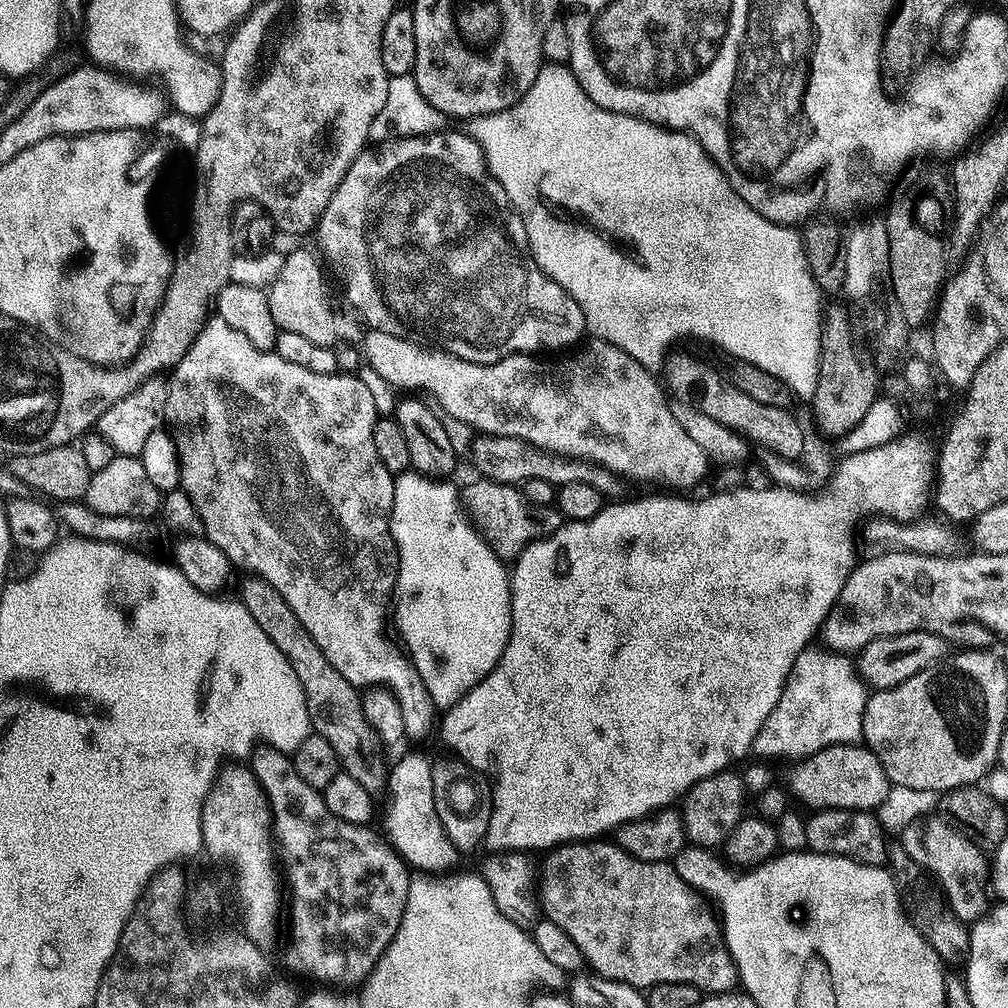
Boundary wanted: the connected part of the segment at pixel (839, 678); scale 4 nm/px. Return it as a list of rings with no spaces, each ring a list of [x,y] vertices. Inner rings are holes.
[[[805,649],[795,660],[782,698],[752,743],[755,757],[786,756],[800,762],[832,745],[861,741],[862,714],[869,697],[867,685],[847,655],[814,649]]]

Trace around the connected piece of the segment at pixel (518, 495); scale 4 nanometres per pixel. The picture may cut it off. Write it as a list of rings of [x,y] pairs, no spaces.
[[[479,478],[466,488],[466,506],[470,518],[483,536],[485,542],[492,547],[498,559],[505,562],[515,561],[517,556],[530,546],[533,540],[541,540],[554,534],[566,523],[559,508],[547,504],[538,506],[529,504],[523,491],[514,484],[499,484],[497,480]]]

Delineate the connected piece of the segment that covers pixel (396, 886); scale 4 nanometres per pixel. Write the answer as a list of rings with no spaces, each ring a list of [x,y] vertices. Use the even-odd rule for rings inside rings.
[[[265,747],[263,750],[257,751],[255,755],[251,757],[250,760],[250,769],[256,776],[256,781],[260,783],[260,789],[264,791],[264,797],[268,800],[268,809],[272,812],[272,835],[274,837],[274,848],[278,853],[278,864],[281,868],[284,867],[284,878],[282,874],[282,880],[288,883],[288,906],[286,902],[286,916],[288,912],[288,945],[284,948],[284,968],[283,971],[285,973],[293,972],[296,976],[305,976],[308,980],[317,980],[318,985],[326,986],[322,984],[333,984],[333,989],[336,990],[350,990],[346,988],[352,988],[355,986],[363,985],[364,981],[367,980],[368,975],[374,970],[374,966],[378,961],[382,958],[382,954],[387,948],[390,946],[390,942],[394,938],[394,934],[398,934],[398,926],[402,922],[402,914],[406,910],[406,898],[408,897],[408,886],[410,883],[410,869],[407,864],[404,863],[403,860],[400,859],[399,856],[396,855],[395,852],[392,851],[391,847],[383,839],[378,840],[374,833],[371,832],[371,827],[362,825],[362,824],[351,824],[350,822],[342,822],[342,818],[334,818],[334,814],[330,814],[330,810],[326,810],[326,802],[324,801],[321,789],[315,788],[314,786],[310,786],[306,782],[302,782],[302,778],[298,778],[298,774],[294,770],[294,766],[292,765],[292,757],[287,752],[278,752],[275,748]]]

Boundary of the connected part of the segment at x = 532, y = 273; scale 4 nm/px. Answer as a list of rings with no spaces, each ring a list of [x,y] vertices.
[[[448,131],[429,132],[427,136],[402,136],[365,147],[360,157],[350,166],[346,178],[342,178],[338,190],[334,190],[326,210],[320,216],[319,224],[328,224],[328,220],[344,220],[344,212],[356,212],[356,228],[360,228],[360,220],[364,220],[364,236],[368,236],[368,248],[372,248],[372,260],[376,260],[376,268],[380,268],[380,280],[384,280],[384,292],[388,292],[392,308],[396,308],[400,316],[408,316],[412,324],[420,324],[424,332],[432,332],[436,340],[444,340],[443,351],[452,356],[462,358],[466,362],[493,364],[507,356],[548,354],[544,352],[552,352],[555,348],[571,349],[579,345],[585,339],[584,332],[586,333],[584,307],[557,280],[552,280],[544,273],[523,239],[515,240],[504,229],[504,224],[500,221],[500,208],[496,205],[491,190],[476,181],[489,179],[490,176],[479,142],[467,131]]]

